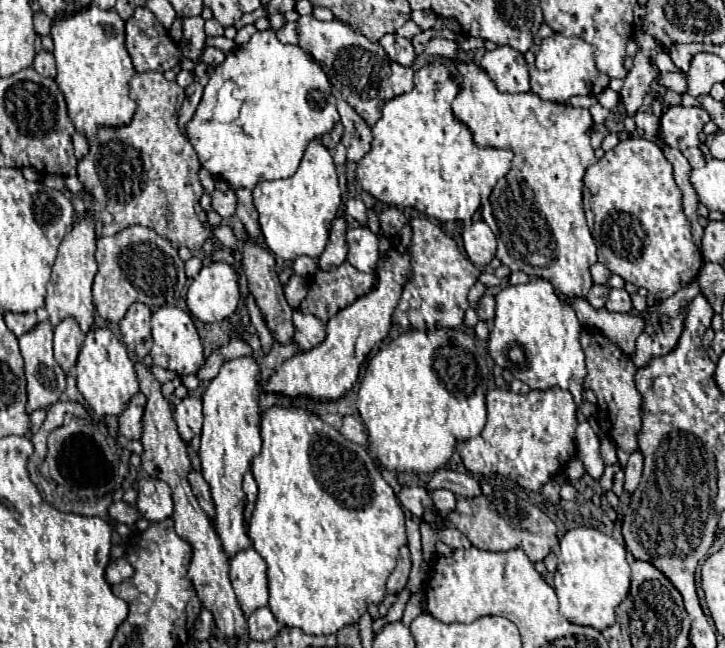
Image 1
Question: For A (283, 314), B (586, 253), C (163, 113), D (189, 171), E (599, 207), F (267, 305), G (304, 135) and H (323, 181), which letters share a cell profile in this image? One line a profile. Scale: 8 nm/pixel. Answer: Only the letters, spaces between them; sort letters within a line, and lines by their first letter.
A F
B
C D
E
G
H

